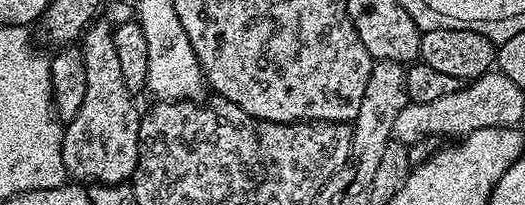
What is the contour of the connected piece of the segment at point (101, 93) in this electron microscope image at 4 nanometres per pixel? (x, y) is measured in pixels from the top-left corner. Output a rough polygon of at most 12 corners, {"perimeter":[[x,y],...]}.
{"perimeter":[[97,20],[79,42],[87,96],[61,135],[77,184],[119,186],[137,170],[137,110]]}

